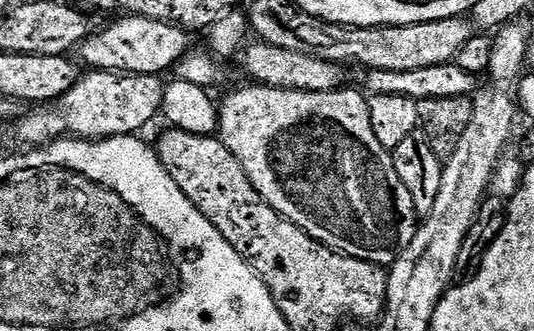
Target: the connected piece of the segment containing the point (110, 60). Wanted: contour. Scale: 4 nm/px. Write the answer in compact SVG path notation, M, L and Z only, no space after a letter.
M119 16L112 26L107 26L104 30L92 33L83 41L81 53L82 61L88 62L91 70L112 70L118 74L158 74L166 75L183 57L187 51L192 49L192 35L183 30L180 26L174 26L171 22L162 22L161 20L149 20L138 16Z

